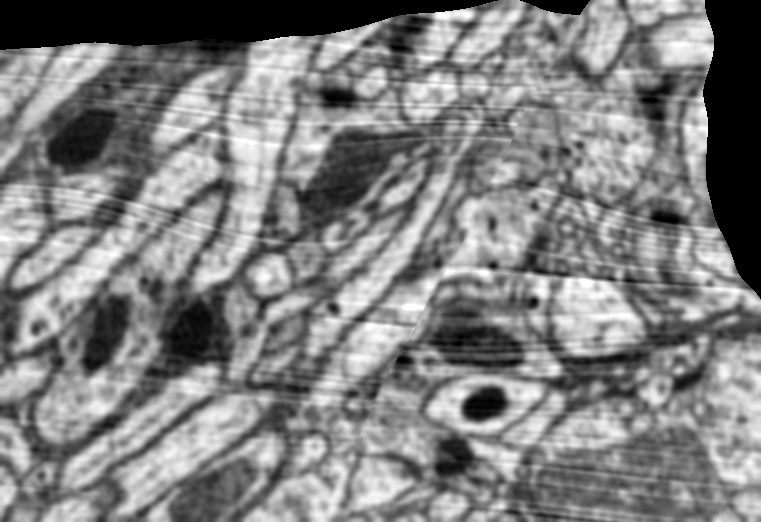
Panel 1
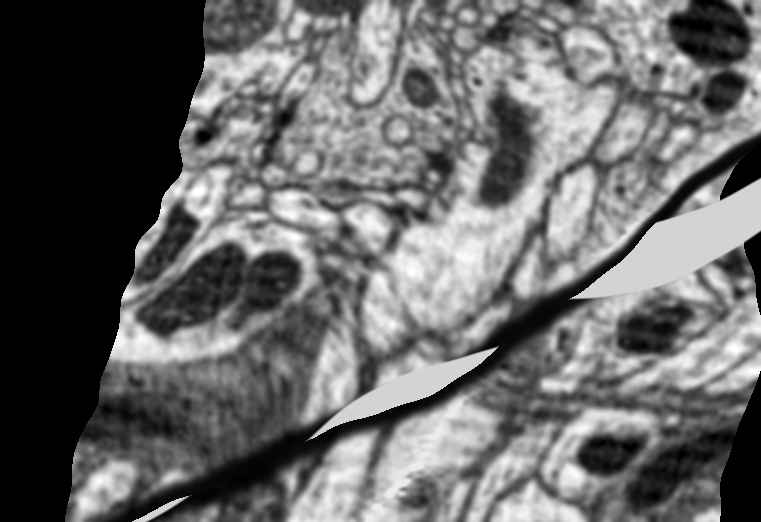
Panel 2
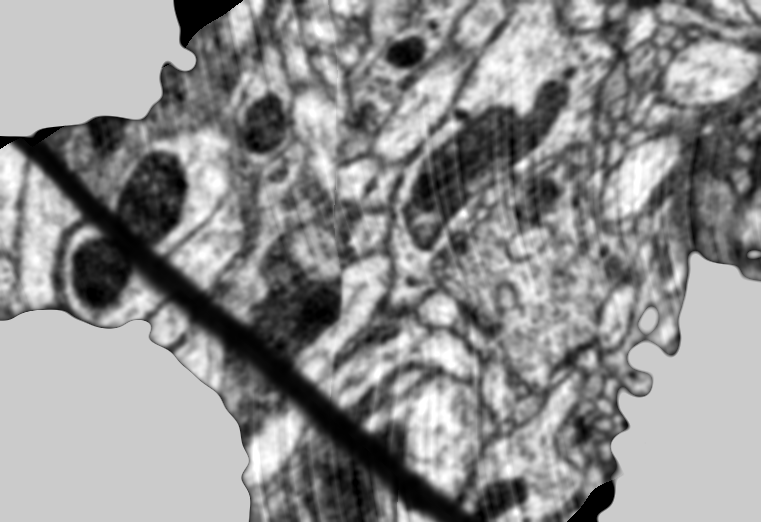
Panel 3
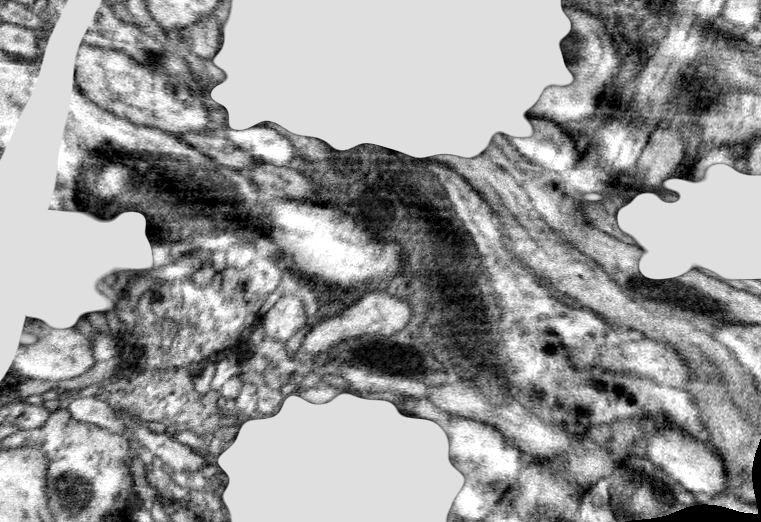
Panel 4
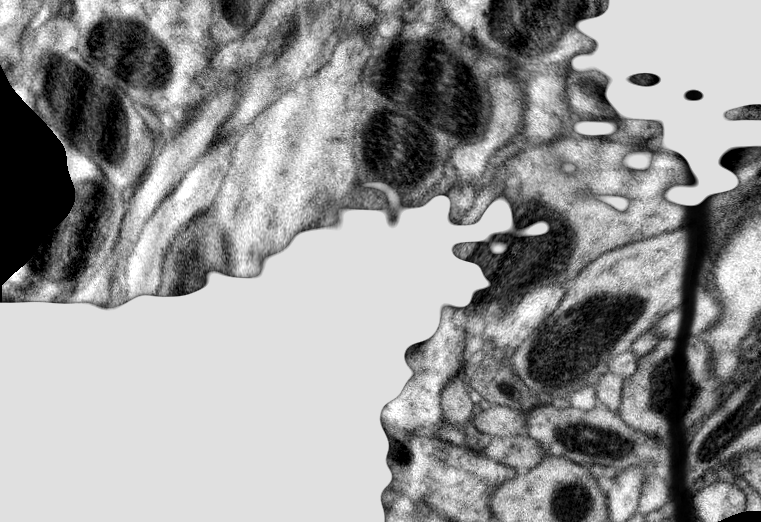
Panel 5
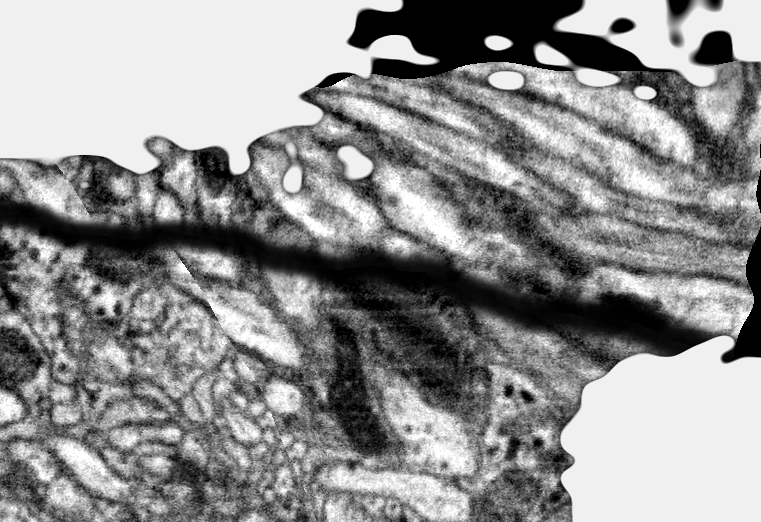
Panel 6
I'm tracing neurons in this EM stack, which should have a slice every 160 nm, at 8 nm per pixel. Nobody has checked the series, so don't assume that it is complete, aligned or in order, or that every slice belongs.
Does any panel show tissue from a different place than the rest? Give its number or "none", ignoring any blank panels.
5

